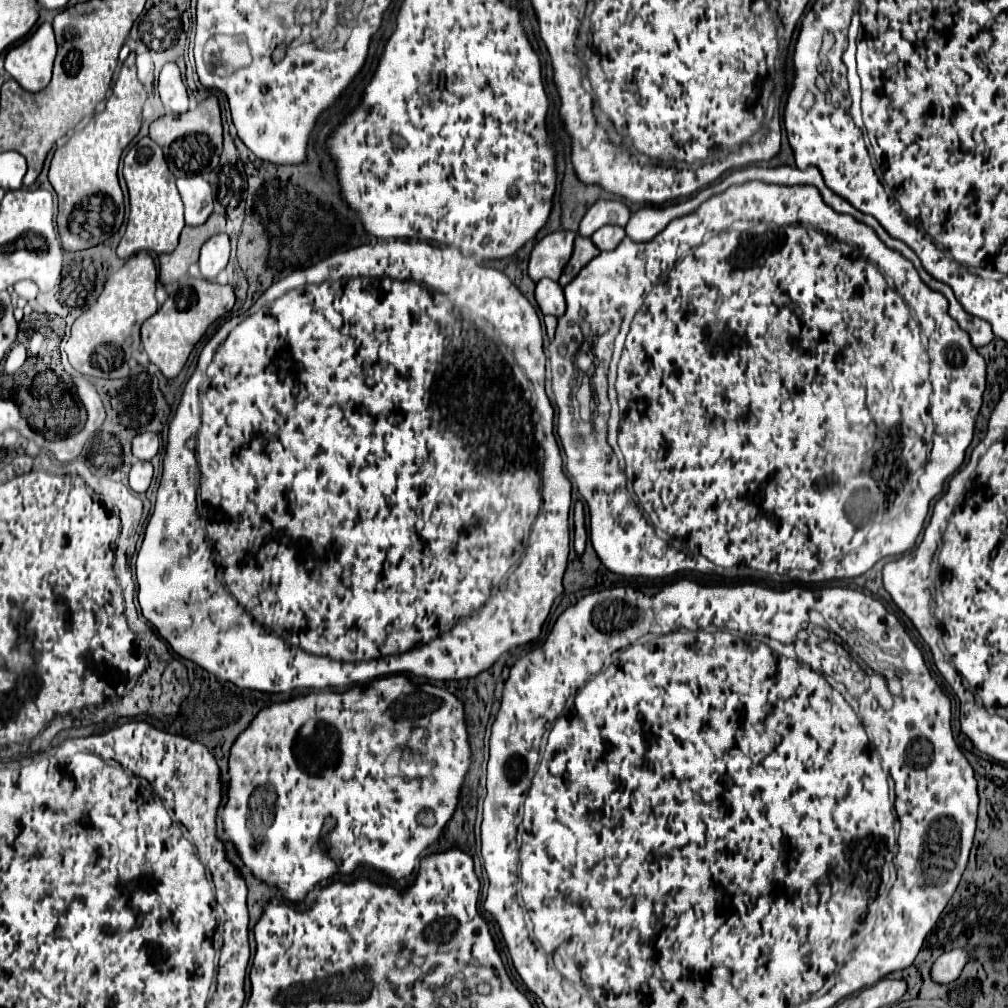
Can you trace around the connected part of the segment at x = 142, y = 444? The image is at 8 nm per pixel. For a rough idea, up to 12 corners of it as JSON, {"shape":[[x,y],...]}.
{"shape":[[143,432],[133,438],[133,454],[151,460],[159,452],[159,436]]}

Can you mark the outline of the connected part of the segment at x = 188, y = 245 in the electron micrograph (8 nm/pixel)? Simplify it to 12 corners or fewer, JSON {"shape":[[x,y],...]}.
{"shape":[[221,214],[197,228],[185,226],[179,246],[159,256],[159,282],[183,278],[199,250],[221,232]]}

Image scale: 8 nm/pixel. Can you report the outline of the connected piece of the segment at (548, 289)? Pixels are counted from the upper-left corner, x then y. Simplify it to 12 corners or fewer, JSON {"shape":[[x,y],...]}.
{"shape":[[539,280],[535,298],[543,314],[565,314],[563,288]]}

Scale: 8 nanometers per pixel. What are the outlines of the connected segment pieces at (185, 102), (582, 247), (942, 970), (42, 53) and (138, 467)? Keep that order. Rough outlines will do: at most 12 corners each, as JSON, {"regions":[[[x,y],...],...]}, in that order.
{"regions":[[[177,64],[163,66],[157,84],[167,112],[189,108]],[[583,236],[575,238],[575,250],[559,284],[567,286],[585,264],[601,250]],[[955,948],[943,954],[931,970],[939,984],[959,978],[973,958],[971,948]],[[49,22],[13,46],[5,70],[29,92],[51,80],[57,44]],[[135,462],[129,484],[143,494],[153,478],[151,462]]]}

